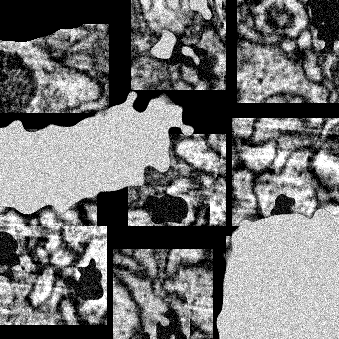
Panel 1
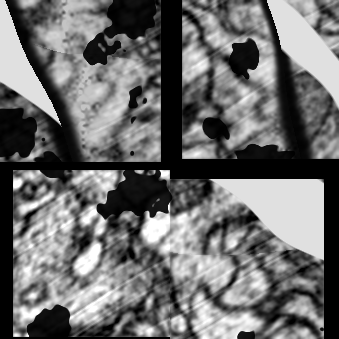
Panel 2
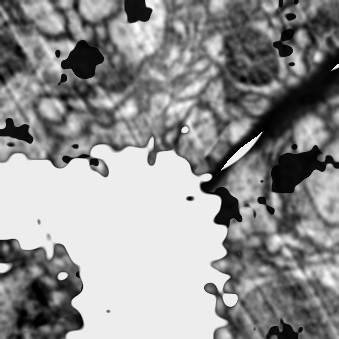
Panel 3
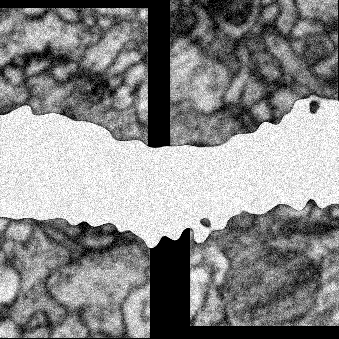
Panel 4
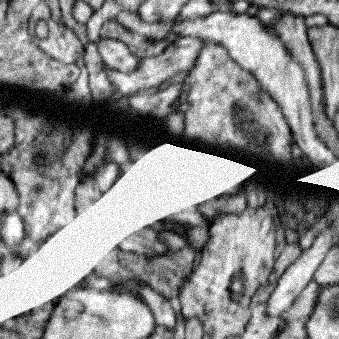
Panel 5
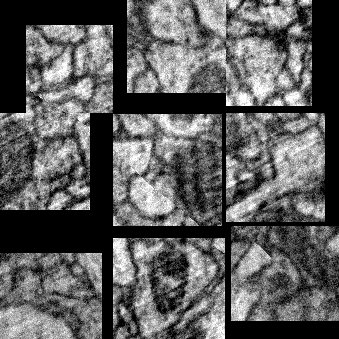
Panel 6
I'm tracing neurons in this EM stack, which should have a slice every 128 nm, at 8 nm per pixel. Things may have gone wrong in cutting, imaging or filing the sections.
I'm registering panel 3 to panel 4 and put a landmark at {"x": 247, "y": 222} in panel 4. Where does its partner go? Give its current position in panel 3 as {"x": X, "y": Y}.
{"x": 259, "y": 251}

